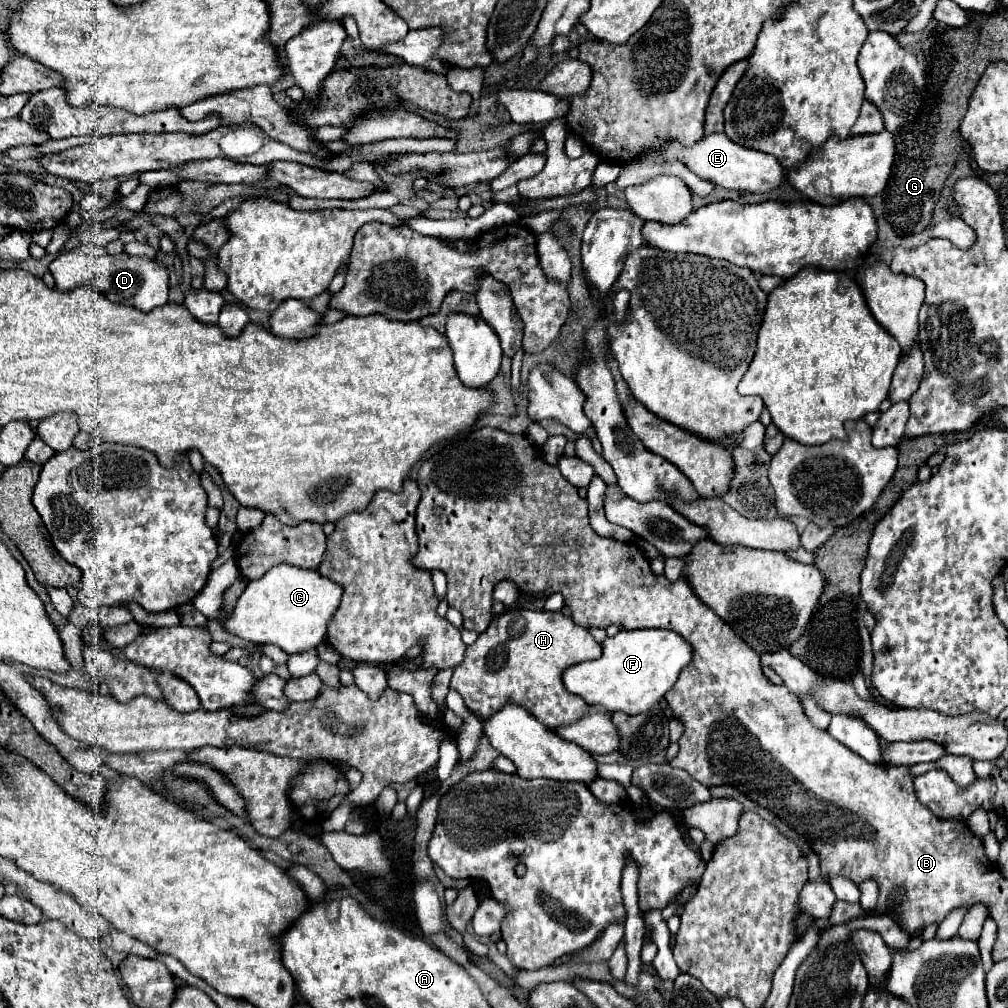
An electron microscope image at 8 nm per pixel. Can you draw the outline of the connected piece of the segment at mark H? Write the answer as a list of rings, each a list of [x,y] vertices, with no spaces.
[[[518,609],[510,613],[498,615],[492,625],[476,639],[476,643],[466,647],[466,655],[462,663],[454,669],[450,687],[458,689],[464,697],[466,707],[480,717],[480,721],[490,719],[498,709],[502,709],[508,701],[524,705],[532,715],[540,719],[546,727],[554,725],[568,725],[572,721],[578,721],[586,711],[588,705],[580,697],[568,693],[562,685],[562,671],[570,665],[598,659],[602,653],[600,643],[594,641],[588,629],[576,625],[570,617],[564,613],[552,613],[552,611],[528,611]]]

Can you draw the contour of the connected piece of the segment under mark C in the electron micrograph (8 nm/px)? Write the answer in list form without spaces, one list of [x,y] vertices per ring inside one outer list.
[[[234,559],[226,561],[218,569],[214,569],[208,577],[204,591],[192,601],[194,607],[206,615],[210,621],[218,621],[228,633],[256,643],[256,645],[278,645],[286,653],[300,653],[306,649],[314,649],[324,641],[328,621],[340,605],[342,587],[324,579],[318,571],[300,569],[294,565],[274,565],[264,573],[264,577],[248,583],[244,593],[236,599],[236,605],[226,611],[224,593],[230,587],[230,565]]]

